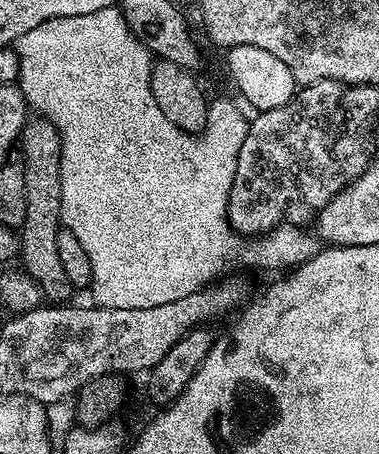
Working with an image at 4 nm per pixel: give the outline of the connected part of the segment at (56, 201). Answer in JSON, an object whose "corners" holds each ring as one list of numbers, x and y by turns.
{"corners":[[30,117,26,120,20,136,20,162,24,169,24,190,28,197,28,209,24,213,24,225,20,229,20,267,36,281,43,296,50,301,66,301,72,288,68,281,68,273,64,273,64,264,60,261,60,253,56,249,56,237,62,222,62,202,60,201,60,133,52,121,41,117]]}

